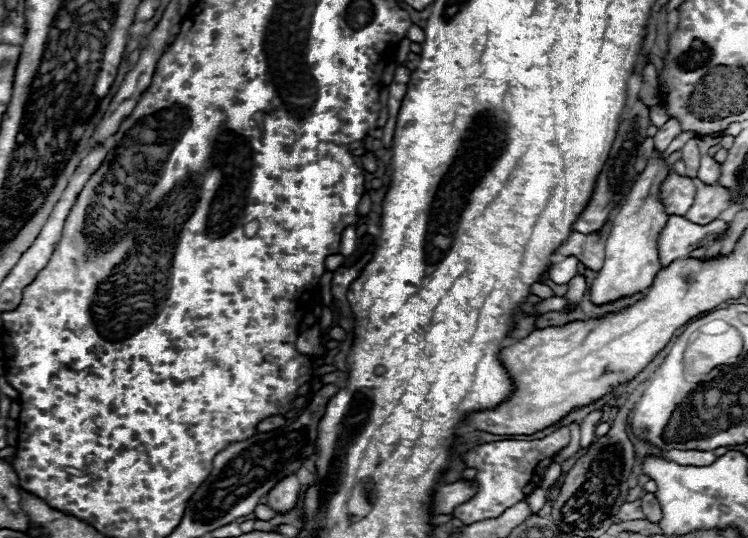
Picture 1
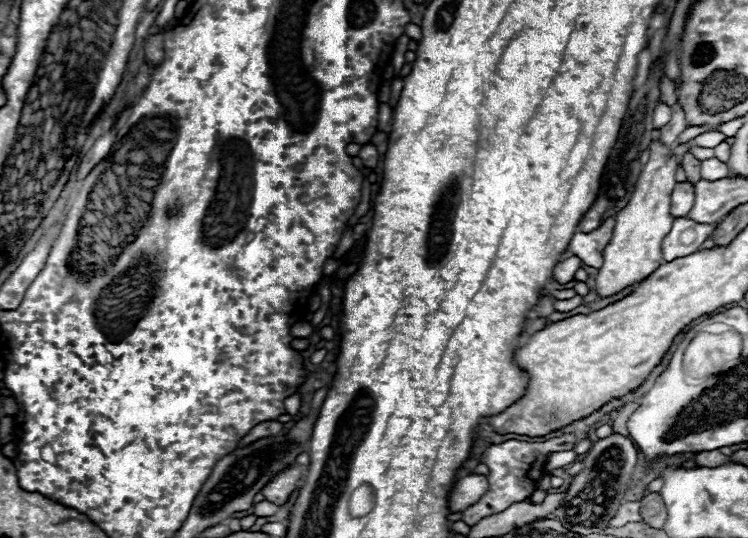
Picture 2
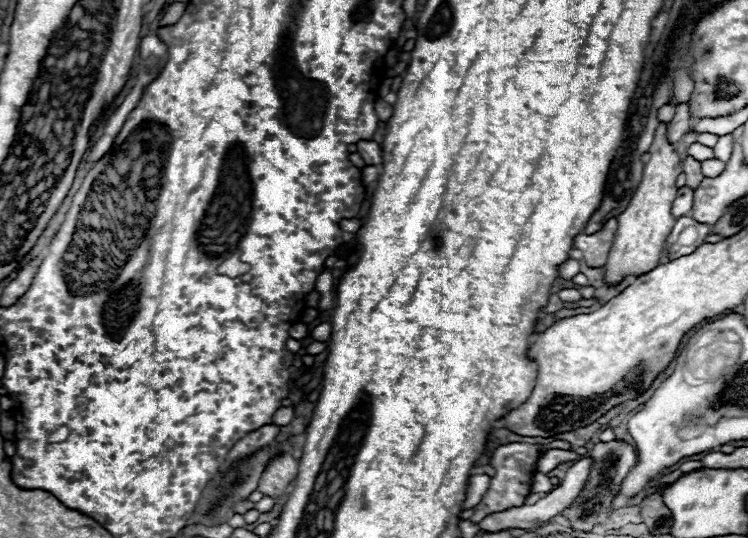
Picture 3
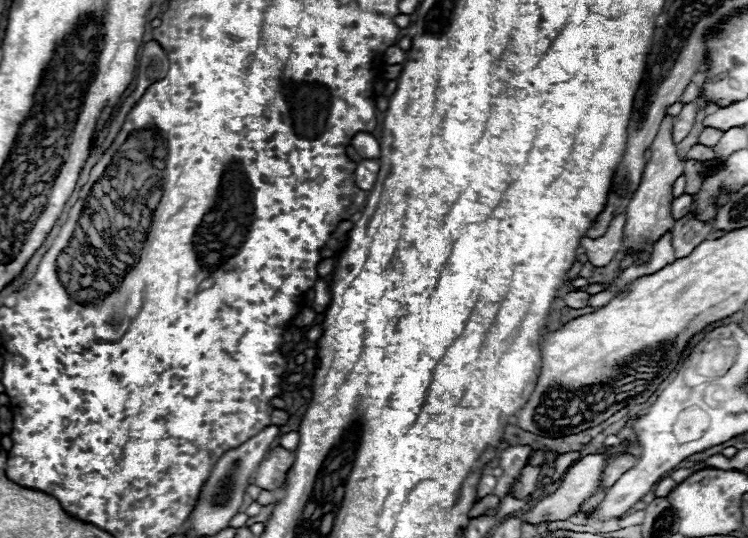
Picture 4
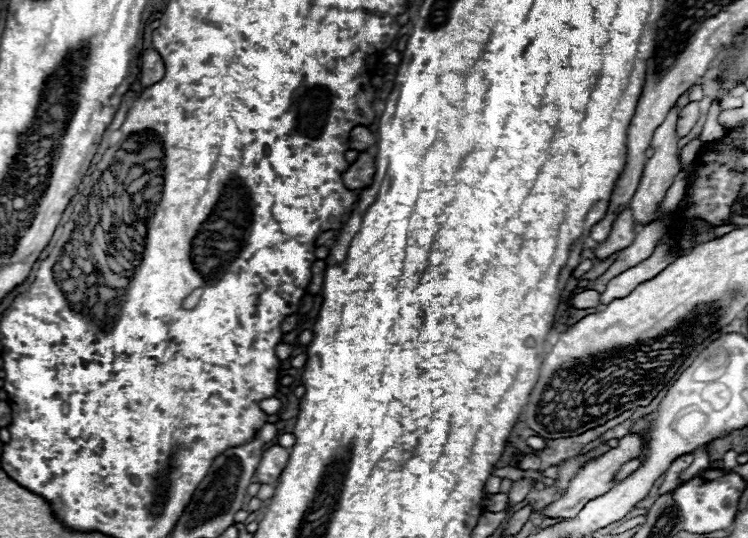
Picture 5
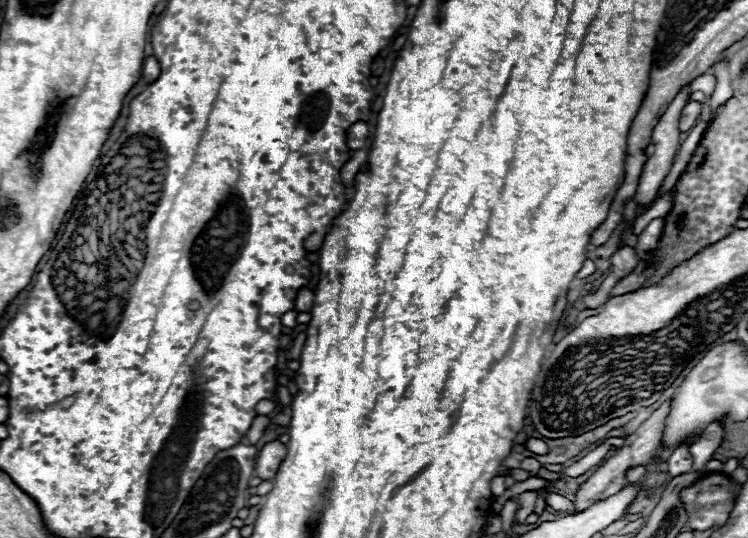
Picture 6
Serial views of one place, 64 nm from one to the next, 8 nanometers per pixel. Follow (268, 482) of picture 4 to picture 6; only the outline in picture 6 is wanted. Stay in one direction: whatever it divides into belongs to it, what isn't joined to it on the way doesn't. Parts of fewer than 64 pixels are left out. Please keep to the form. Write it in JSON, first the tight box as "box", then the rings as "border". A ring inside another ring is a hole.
{"box":[256,442,286,480],"border":[[[268,442],[256,460],[256,476],[260,480],[272,480],[286,458],[286,446],[282,442]]]}

